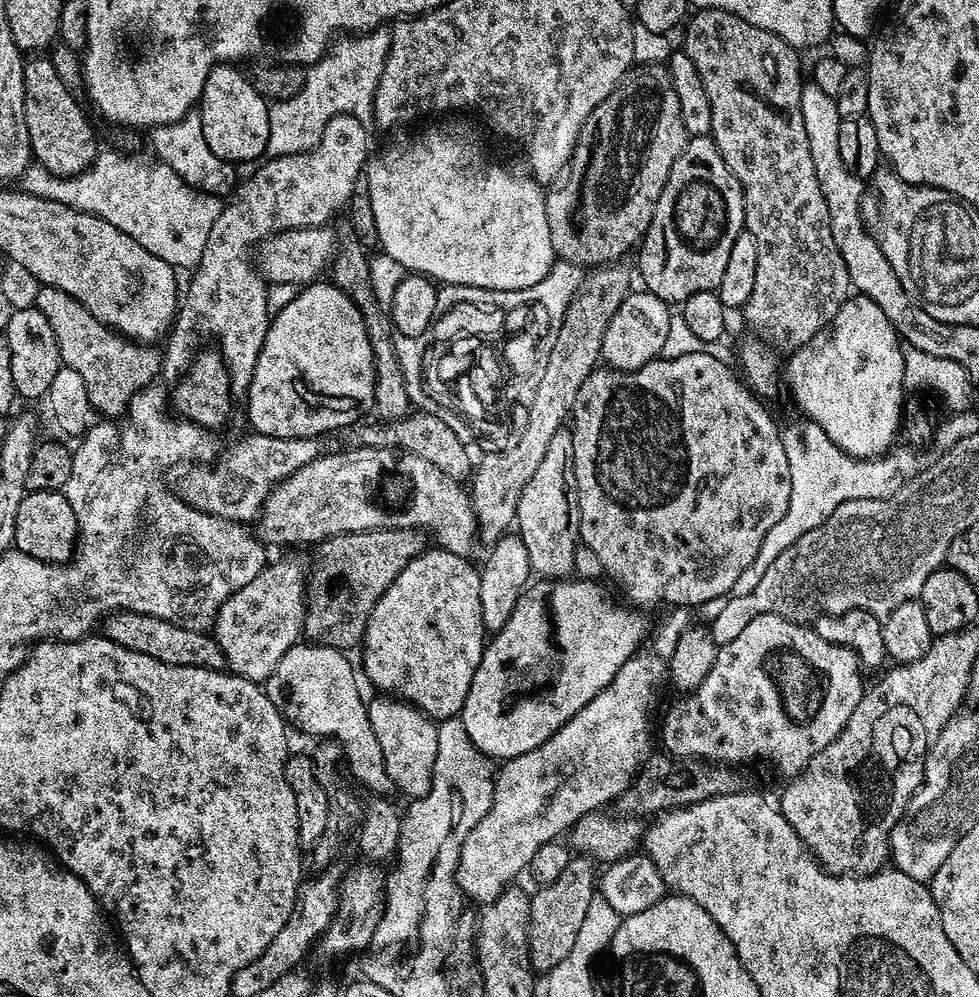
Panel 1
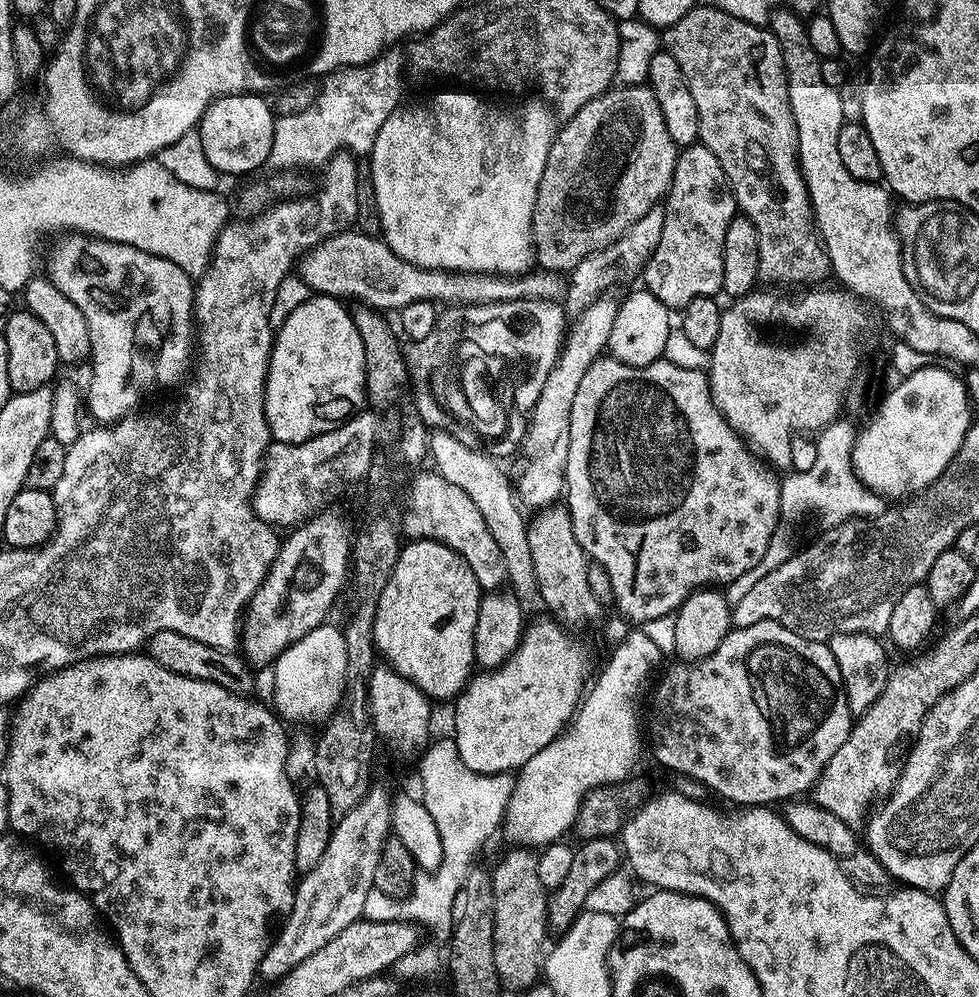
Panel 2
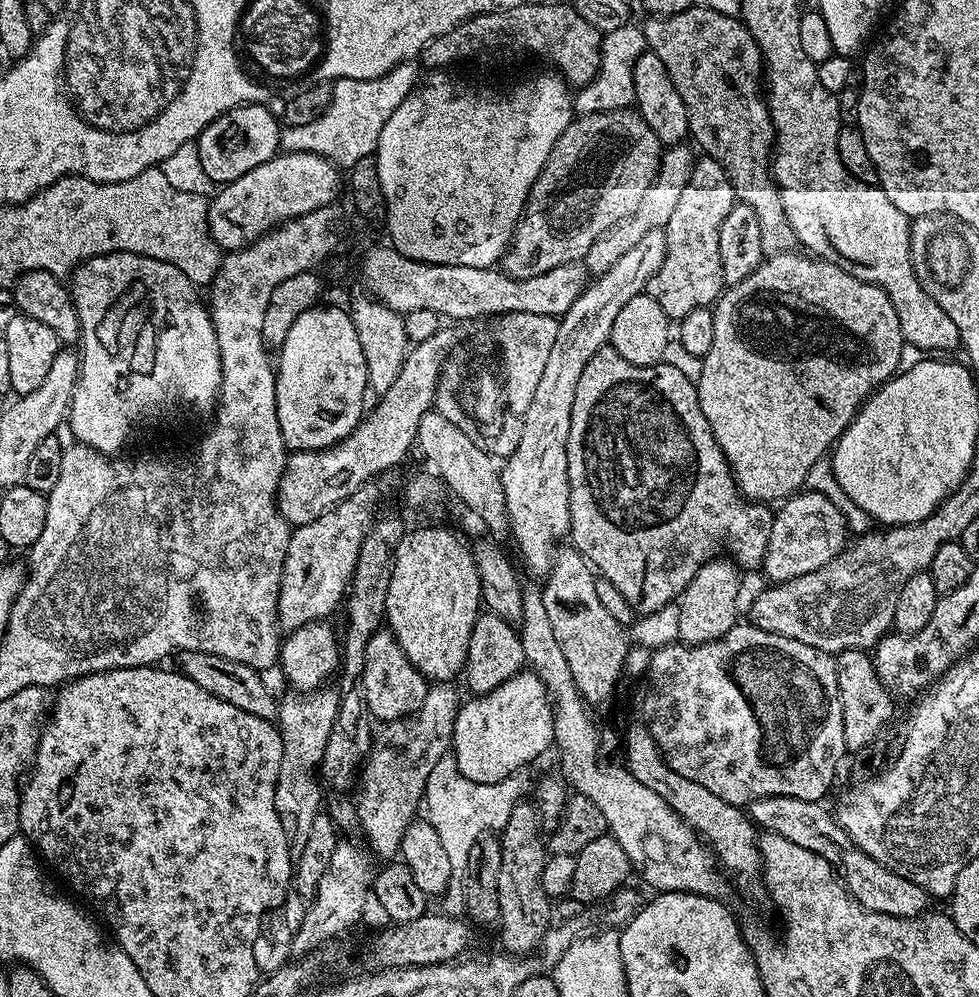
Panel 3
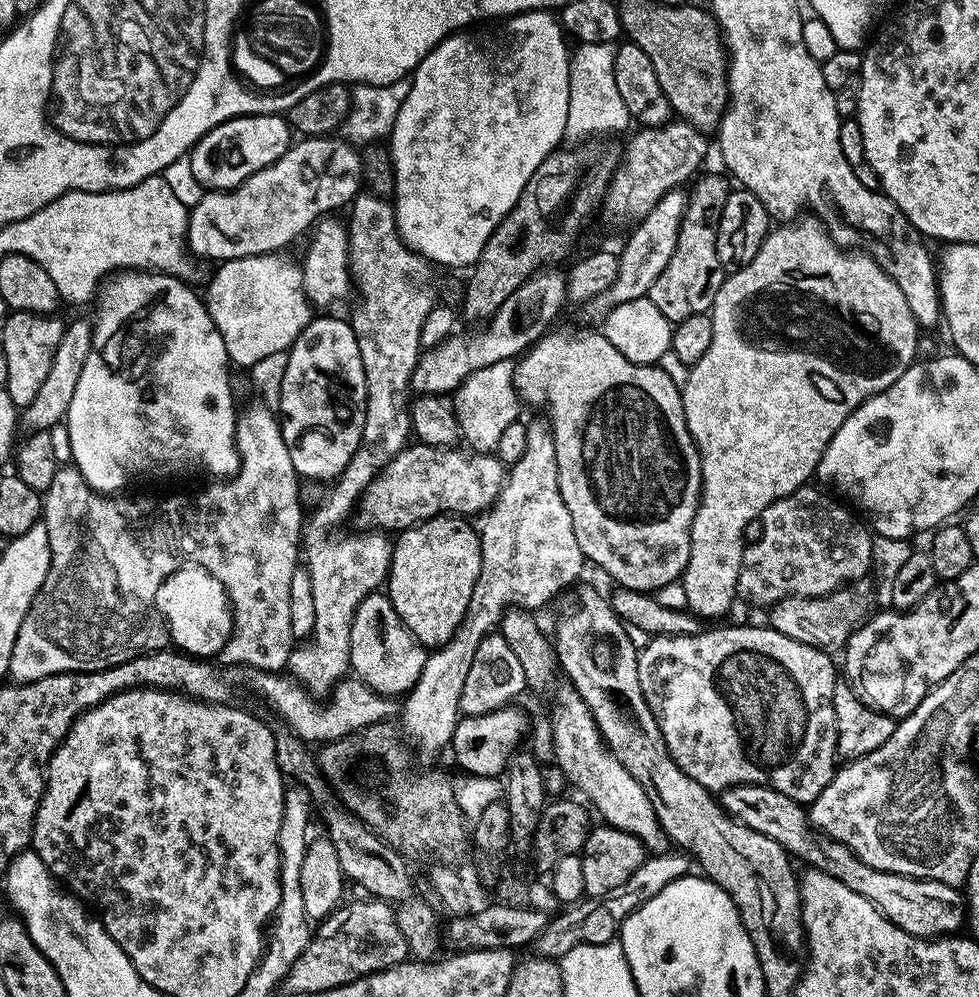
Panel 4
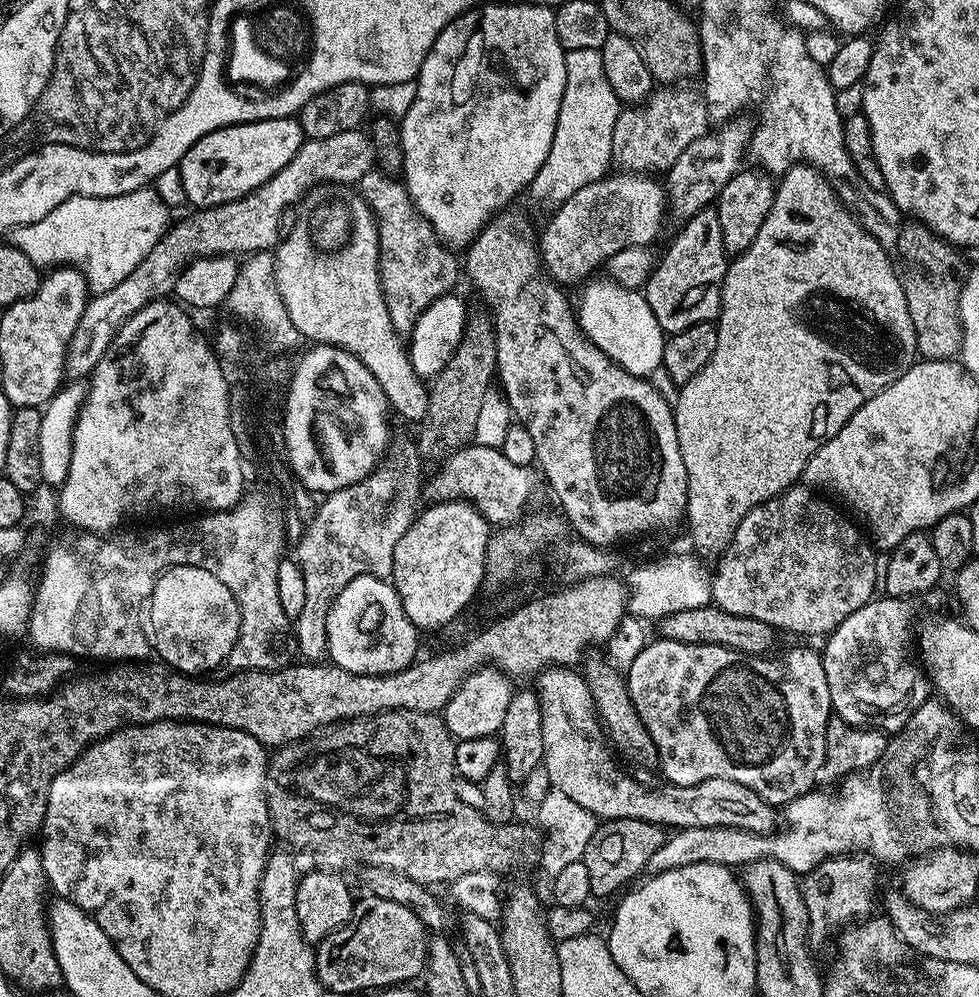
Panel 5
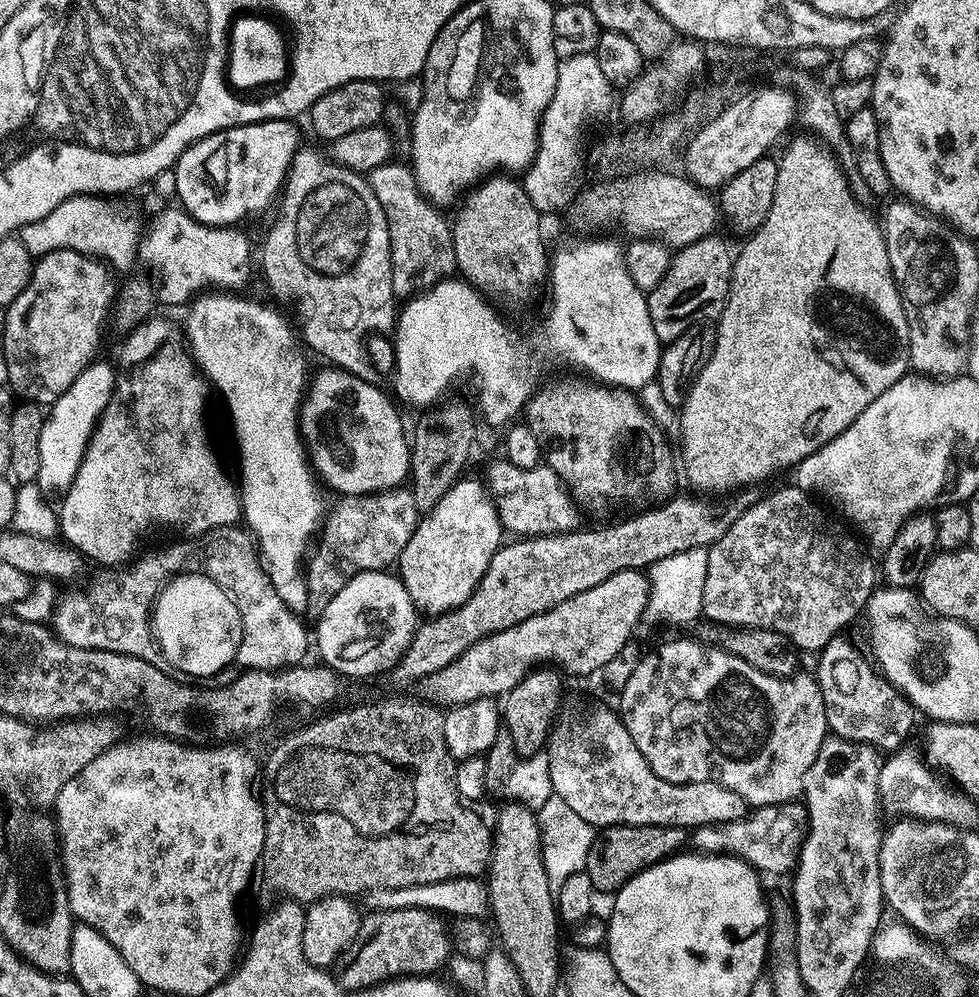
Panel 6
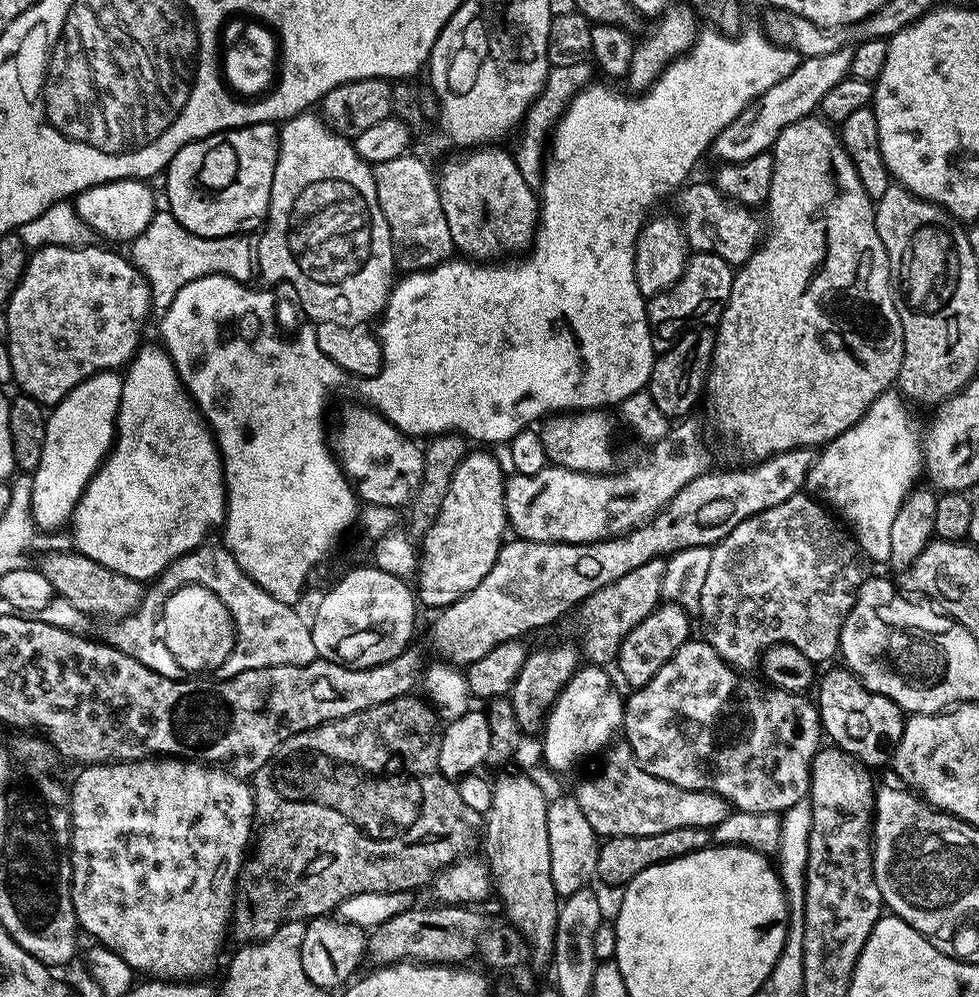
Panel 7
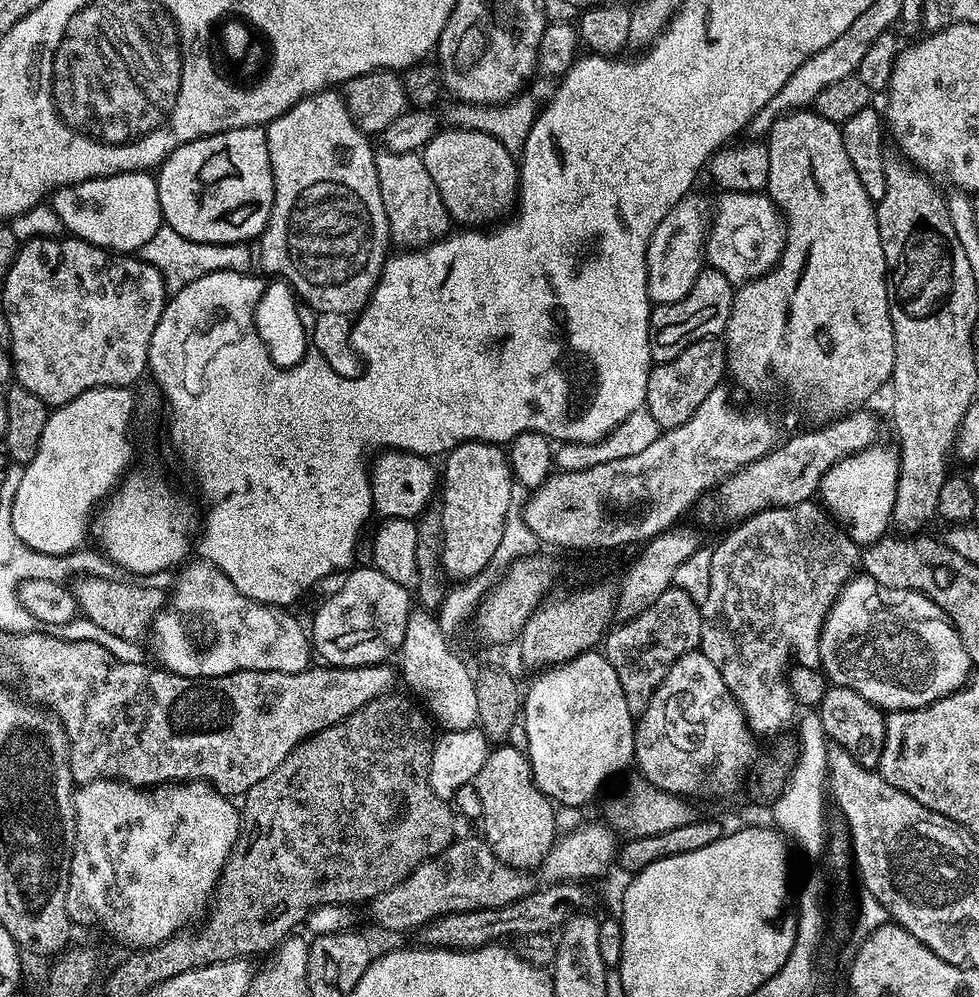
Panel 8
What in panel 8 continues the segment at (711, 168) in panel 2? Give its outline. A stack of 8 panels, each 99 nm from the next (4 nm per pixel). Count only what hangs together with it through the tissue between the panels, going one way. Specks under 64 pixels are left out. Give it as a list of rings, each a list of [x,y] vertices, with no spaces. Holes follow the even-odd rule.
[[[708,266],[700,271],[684,300],[655,305],[648,314],[648,348],[653,361],[665,364],[678,358],[681,348],[693,340],[712,338],[723,333],[724,327],[728,325],[733,299],[734,286],[719,270]]]

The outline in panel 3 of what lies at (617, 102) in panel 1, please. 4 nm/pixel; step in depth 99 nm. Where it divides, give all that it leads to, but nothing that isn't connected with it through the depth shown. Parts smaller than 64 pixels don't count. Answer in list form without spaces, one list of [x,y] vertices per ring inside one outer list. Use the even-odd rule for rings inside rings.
[[[635,107],[614,109],[609,112],[590,113],[588,115],[577,115],[571,124],[564,126],[564,132],[554,142],[554,146],[548,149],[546,162],[540,165],[538,178],[532,181],[532,188],[524,198],[524,208],[519,212],[520,221],[516,223],[516,228],[512,231],[512,243],[501,255],[498,264],[504,273],[521,280],[522,278],[534,278],[534,274],[542,274],[546,270],[554,270],[554,266],[566,266],[583,261],[586,250],[594,246],[594,242],[602,234],[606,234],[616,224],[628,219],[638,210],[638,202],[642,202],[642,194],[650,190],[653,180],[656,179],[656,171],[660,168],[660,157],[662,155],[662,145],[654,130],[641,118]]]

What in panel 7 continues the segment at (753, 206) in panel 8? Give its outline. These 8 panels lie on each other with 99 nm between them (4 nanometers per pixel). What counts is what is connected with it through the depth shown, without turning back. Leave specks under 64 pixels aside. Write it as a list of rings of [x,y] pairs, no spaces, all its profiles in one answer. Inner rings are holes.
[[[711,183],[692,184],[679,189],[680,212],[684,237],[688,239],[688,247],[693,253],[712,252],[718,258],[733,266],[743,266],[756,253],[762,243],[762,228],[755,211],[742,204],[733,204],[723,196]]]

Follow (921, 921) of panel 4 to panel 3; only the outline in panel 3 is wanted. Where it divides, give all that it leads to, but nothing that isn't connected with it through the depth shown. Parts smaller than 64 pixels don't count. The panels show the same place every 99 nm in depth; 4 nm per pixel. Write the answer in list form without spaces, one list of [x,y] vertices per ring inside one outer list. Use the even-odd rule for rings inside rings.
[[[767,796],[752,801],[750,816],[764,832],[782,834],[782,838],[826,858],[826,862],[838,870],[839,879],[846,885],[850,895],[864,908],[891,916],[921,915],[929,907],[928,891],[910,882],[910,878],[902,878],[902,874],[894,874],[894,870],[883,868],[878,861],[870,858],[870,854],[866,854],[848,837],[835,815],[829,809],[827,812],[824,806],[819,800]]]

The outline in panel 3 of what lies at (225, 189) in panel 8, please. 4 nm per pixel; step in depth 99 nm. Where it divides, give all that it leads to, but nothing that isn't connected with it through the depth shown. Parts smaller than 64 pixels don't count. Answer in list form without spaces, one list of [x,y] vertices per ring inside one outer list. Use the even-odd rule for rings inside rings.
[[[242,104],[224,112],[214,122],[210,122],[200,133],[198,145],[202,167],[211,180],[223,186],[242,178],[254,166],[262,166],[262,162],[271,160],[280,148],[281,125],[272,117],[272,112],[264,104]]]

